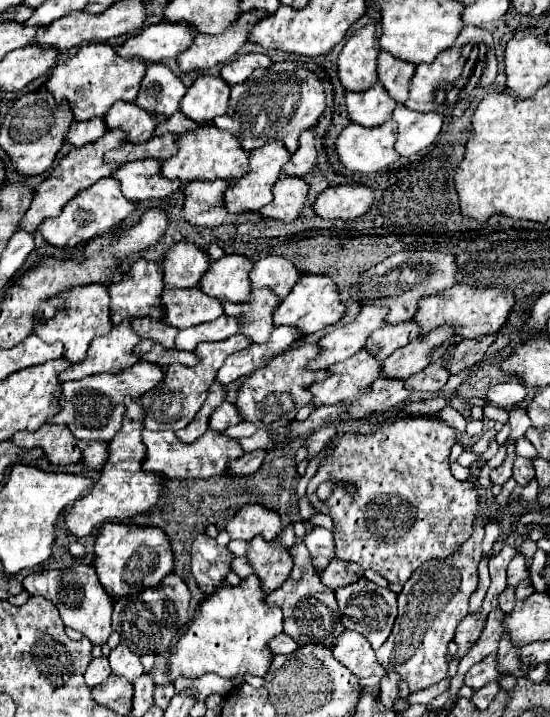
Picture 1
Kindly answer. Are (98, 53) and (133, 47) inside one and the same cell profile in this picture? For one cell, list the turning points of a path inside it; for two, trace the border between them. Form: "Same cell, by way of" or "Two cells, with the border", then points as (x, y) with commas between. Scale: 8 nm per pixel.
Two cells, with the border (115, 48), (116, 54), (119, 54), (122, 58), (141, 60), (147, 64)

